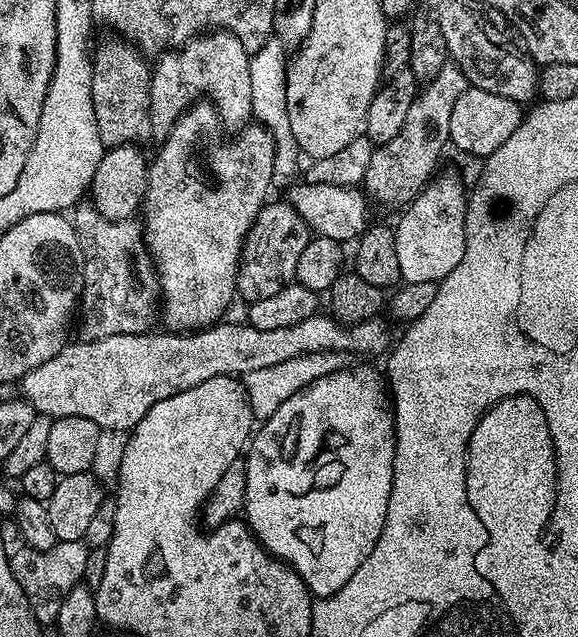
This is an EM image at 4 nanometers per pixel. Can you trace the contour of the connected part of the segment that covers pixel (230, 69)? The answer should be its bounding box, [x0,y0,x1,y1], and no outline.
[149,30,253,140]

